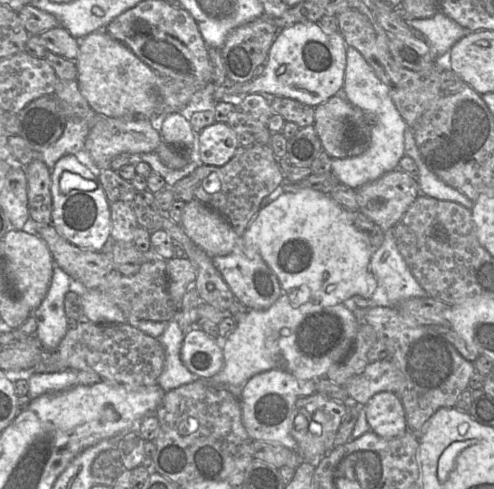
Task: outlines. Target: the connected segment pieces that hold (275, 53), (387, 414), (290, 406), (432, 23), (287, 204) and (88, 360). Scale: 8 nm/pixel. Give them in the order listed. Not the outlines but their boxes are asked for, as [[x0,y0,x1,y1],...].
[[213,22,346,108],[366,392,407,438],[240,369,316,451],[408,11,474,59],[241,190,377,308],[56,320,166,388]]

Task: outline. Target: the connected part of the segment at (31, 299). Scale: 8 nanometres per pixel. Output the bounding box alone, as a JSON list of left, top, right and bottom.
[1,229,55,312]

